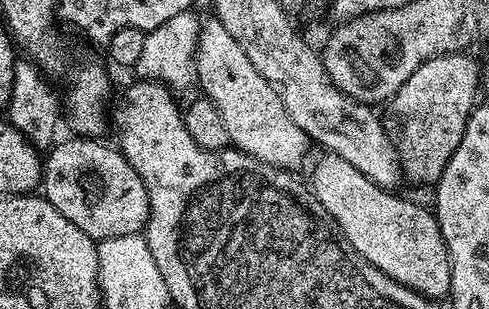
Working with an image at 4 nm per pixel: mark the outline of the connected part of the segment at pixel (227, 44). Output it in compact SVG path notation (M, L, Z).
M214 19L208 21L208 25L206 22L199 34L199 49L195 52L195 76L202 96L208 97L217 107L225 123L225 131L229 131L231 145L266 165L288 171L298 170L298 165L307 157L307 145L309 146L309 138L305 131L301 131L301 127L297 127L297 123L289 119L277 91L273 91L273 87L263 78L261 71L257 71L253 63L249 63L249 55L241 51L237 39L233 39L233 35L225 31L220 21Z

